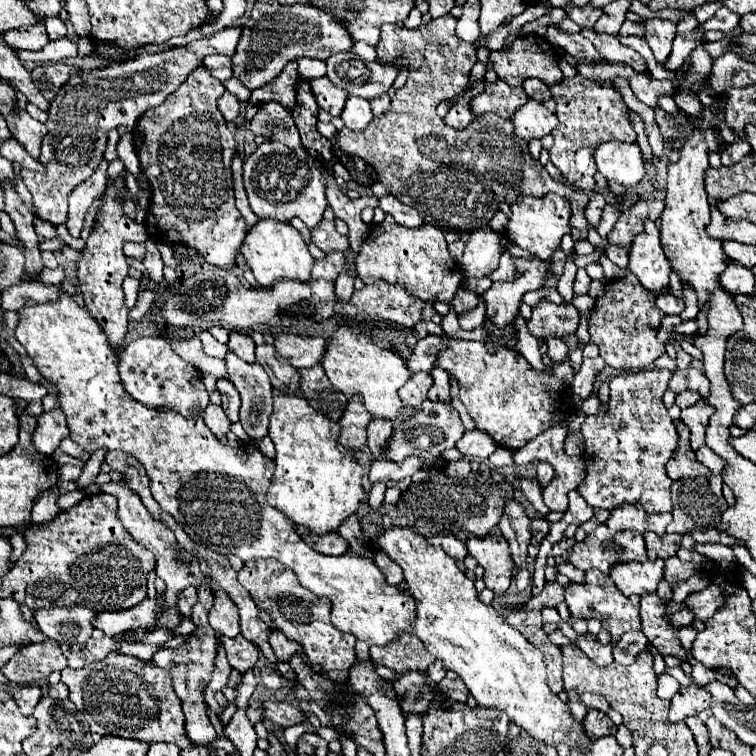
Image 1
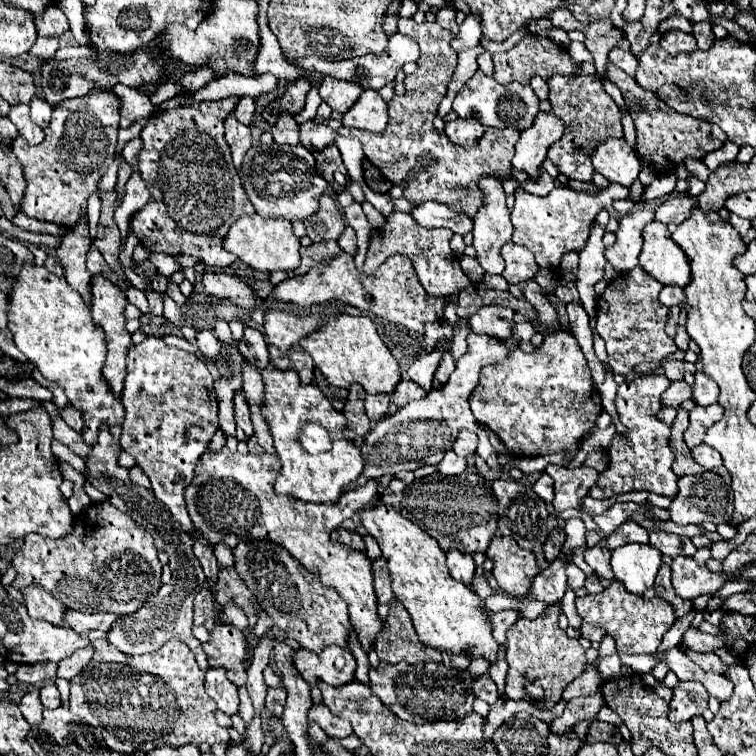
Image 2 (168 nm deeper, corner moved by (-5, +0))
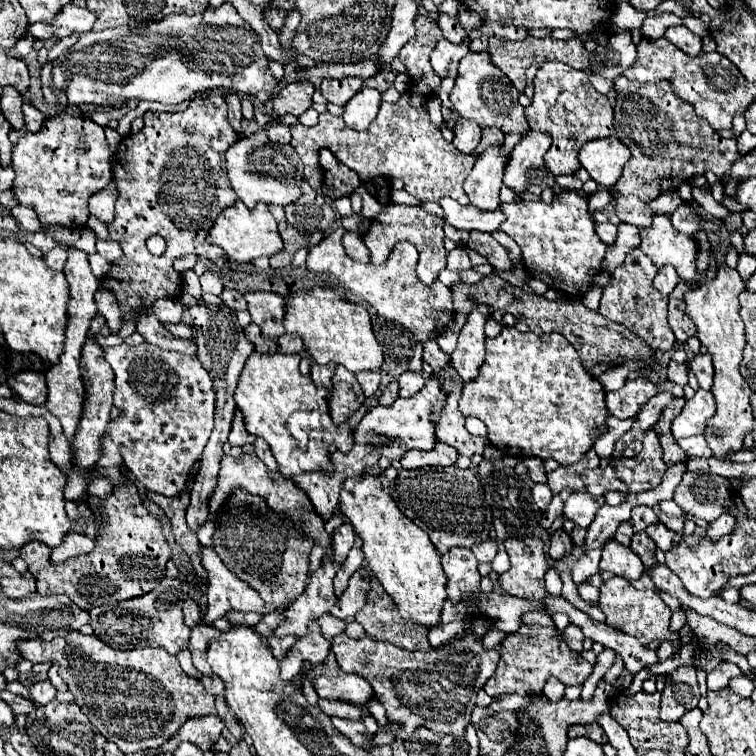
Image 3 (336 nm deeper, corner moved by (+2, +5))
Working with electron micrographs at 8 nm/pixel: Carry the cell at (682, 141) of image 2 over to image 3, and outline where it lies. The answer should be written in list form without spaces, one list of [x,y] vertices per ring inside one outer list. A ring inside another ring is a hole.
[[[621,76],[615,82],[615,90],[615,136],[625,142],[631,152],[631,160],[625,164],[619,182],[611,190],[615,214],[621,222],[649,228],[657,216],[657,212],[649,208],[649,202],[659,198],[663,192],[675,190],[683,182],[693,180],[693,176],[703,176],[707,170],[723,180],[725,196],[733,198],[737,194],[739,182],[729,176],[733,162],[741,158],[735,140],[721,138],[703,118],[697,116],[689,102],[685,104],[677,94],[673,94],[673,88],[667,86],[667,82],[657,88],[655,84],[629,82]]]

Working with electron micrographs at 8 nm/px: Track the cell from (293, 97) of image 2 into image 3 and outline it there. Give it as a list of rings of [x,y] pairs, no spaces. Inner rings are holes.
[[[301,80],[301,82],[291,82],[287,86],[283,86],[275,98],[271,98],[265,104],[265,114],[271,118],[279,118],[285,114],[293,114],[299,116],[305,110],[311,108],[313,104],[313,92],[315,86],[309,80]]]

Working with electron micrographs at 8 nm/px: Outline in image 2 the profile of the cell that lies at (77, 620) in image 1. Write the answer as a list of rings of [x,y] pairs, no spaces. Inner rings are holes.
[[[28,587],[22,591],[22,595],[24,595],[24,605],[28,609],[28,615],[32,615],[32,619],[42,619],[58,627],[64,625],[66,607],[58,603],[58,599],[54,599],[48,591],[40,587]]]

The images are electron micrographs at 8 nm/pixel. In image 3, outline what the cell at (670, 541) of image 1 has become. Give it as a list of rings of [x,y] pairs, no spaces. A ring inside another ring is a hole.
[[[661,522],[647,526],[647,530],[645,530],[645,532],[647,532],[647,534],[649,534],[649,538],[657,544],[657,548],[661,548],[663,552],[671,550],[671,546],[673,546],[673,544],[677,542],[677,538],[679,538],[679,534],[677,534],[677,532],[669,530],[669,528],[667,528],[667,526],[663,526]]]

